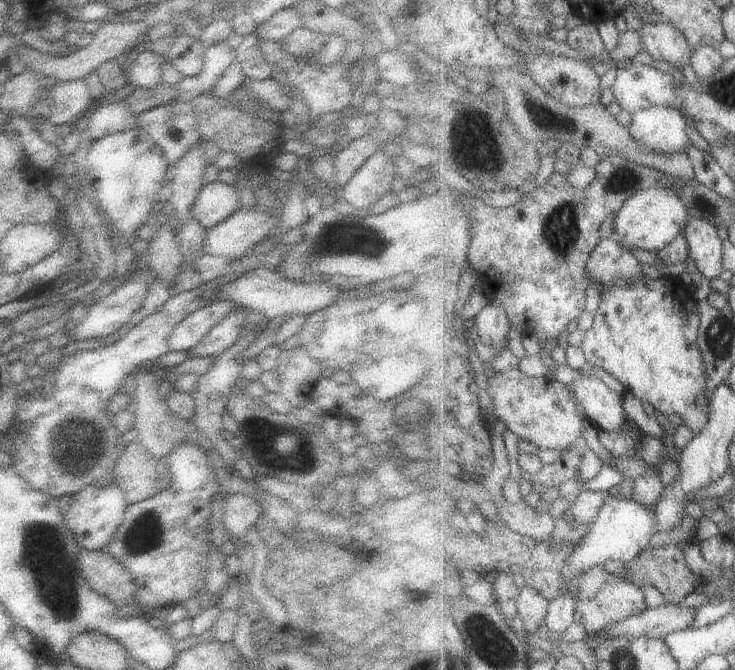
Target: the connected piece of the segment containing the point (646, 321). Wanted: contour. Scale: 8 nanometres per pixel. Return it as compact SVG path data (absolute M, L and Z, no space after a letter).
M641 274L641 278L637 278L635 282L627 284L627 286L611 286L607 288L604 286L600 291L601 302L597 311L594 314L594 321L590 330L585 332L582 339L580 349L582 350L586 361L593 367L599 367L604 369L607 373L611 374L617 379L625 388L625 392L637 396L642 402L651 404L653 408L657 409L662 415L673 414L681 417L681 422L691 430L694 436L697 436L701 430L705 430L706 426L710 424L711 418L711 398L707 396L707 368L706 363L703 362L702 352L698 346L699 328L699 310L695 307L694 292L693 290L683 284L681 278L675 277L670 279L669 277L660 277L655 280L645 274Z

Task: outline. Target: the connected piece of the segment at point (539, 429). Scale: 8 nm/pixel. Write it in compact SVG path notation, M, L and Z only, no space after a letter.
M521 370L496 372L490 380L488 393L493 401L496 419L503 420L509 431L519 439L541 448L568 448L584 434L585 418L579 416L569 386L550 376L531 378Z

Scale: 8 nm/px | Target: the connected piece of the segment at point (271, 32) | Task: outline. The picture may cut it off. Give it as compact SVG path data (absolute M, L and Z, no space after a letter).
M286 7L275 12L264 24L257 25L254 31L259 40L281 41L293 28L302 28L303 18L295 8Z

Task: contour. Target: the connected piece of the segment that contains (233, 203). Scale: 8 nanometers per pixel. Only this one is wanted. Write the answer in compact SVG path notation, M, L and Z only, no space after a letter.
M214 180L201 188L191 206L191 216L207 231L229 218L239 207L240 201L233 186Z

